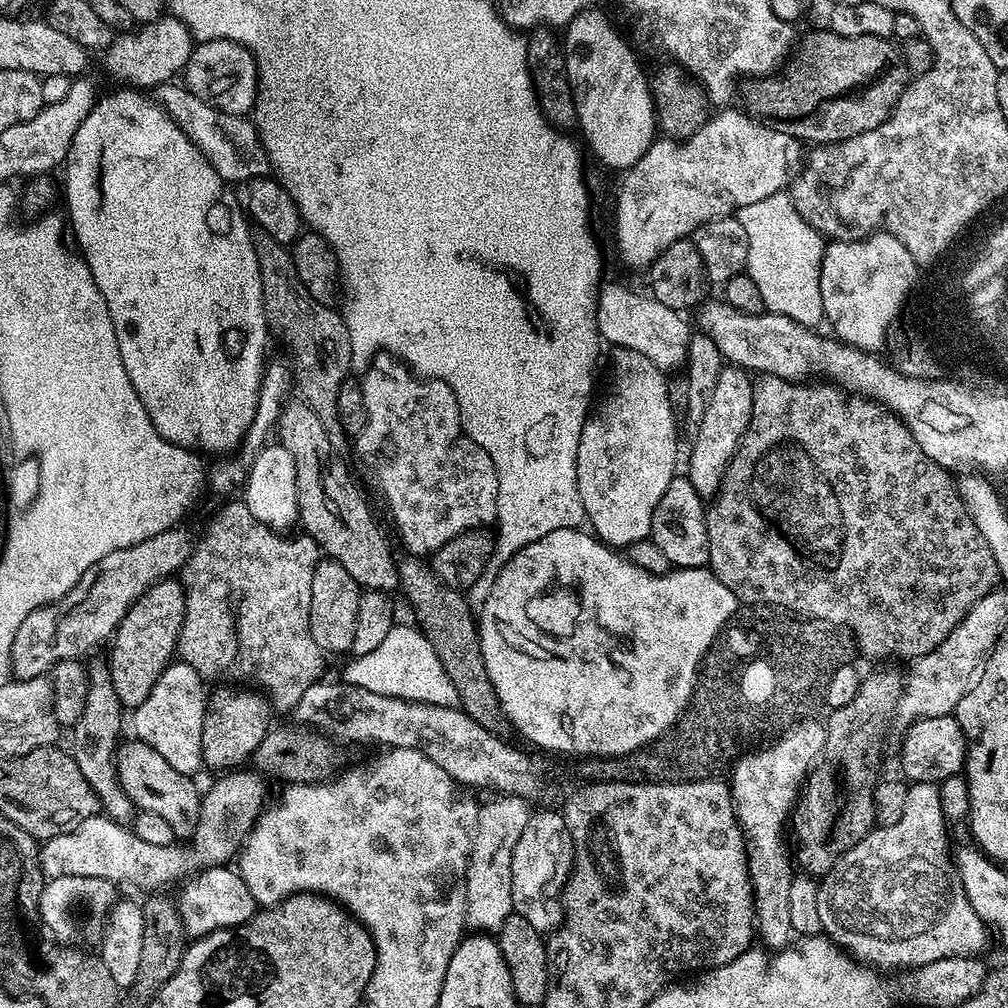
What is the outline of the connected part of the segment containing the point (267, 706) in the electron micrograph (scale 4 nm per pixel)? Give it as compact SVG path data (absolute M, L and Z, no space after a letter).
M220 686L216 693L211 693L204 709L204 721L202 722L202 754L204 764L212 768L228 768L224 770L236 770L241 767L243 760L247 761L252 751L266 738L266 734L273 727L272 716L274 709L267 699L262 698L259 691L248 686Z

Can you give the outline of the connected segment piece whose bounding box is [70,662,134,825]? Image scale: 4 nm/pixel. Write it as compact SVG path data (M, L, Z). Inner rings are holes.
M107 663L91 665L88 668L88 693L86 694L86 710L82 710L82 718L71 728L72 756L71 759L82 770L82 778L90 782L94 794L100 800L103 815L117 820L119 824L127 825L133 819L132 800L122 790L116 773L116 750L121 743L120 712L122 705L114 690L112 675Z

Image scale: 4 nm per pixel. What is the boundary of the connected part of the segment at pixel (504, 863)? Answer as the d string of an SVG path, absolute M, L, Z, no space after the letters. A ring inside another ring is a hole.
M519 797L498 798L481 807L479 824L473 836L471 862L467 872L466 926L478 934L498 934L502 925L513 915L511 863L514 849L530 814L529 803Z

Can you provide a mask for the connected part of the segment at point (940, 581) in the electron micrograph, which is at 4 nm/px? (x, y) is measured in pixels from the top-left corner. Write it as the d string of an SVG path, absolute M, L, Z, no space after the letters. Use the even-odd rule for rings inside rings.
M761 375L752 386L752 413L746 426L746 434L730 458L726 474L714 499L707 505L708 541L710 558L707 567L736 595L737 601L754 605L761 600L776 600L791 608L800 609L805 620L823 622L829 626L839 626L852 633L859 655L876 662L915 662L920 656L930 654L966 618L966 614L986 594L997 591L1001 583L998 565L986 544L986 539L978 532L973 518L960 496L959 487L950 477L949 469L934 463L914 442L914 434L895 416L889 408L884 408L874 400L849 394L836 386L808 388L807 383L783 380L777 376Z

